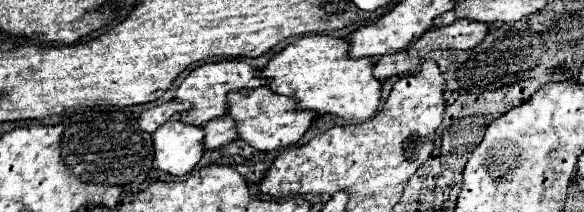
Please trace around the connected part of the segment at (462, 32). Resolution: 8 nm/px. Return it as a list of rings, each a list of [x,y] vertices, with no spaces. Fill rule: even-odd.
[[[456,20],[450,26],[428,30],[416,42],[416,48],[422,52],[428,52],[428,50],[470,50],[484,40],[488,30],[490,30],[490,24]]]

